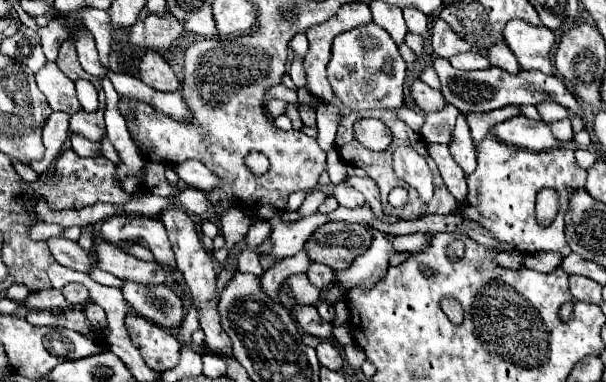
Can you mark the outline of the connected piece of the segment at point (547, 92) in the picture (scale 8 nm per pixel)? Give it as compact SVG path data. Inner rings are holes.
M435 58L433 68L439 74L441 92L447 100L447 104L453 104L463 114L489 112L489 110L497 110L503 106L527 106L527 104L537 106L545 100L551 100L551 102L557 102L559 106L567 108L575 116L583 116L581 104L577 102L573 92L563 84L563 80L559 80L555 74L543 74L539 70L523 70L523 68L517 74L509 74L507 70L501 70L495 66L491 66L487 70L477 70L477 72L459 72L453 66L449 66L449 62L445 58Z

